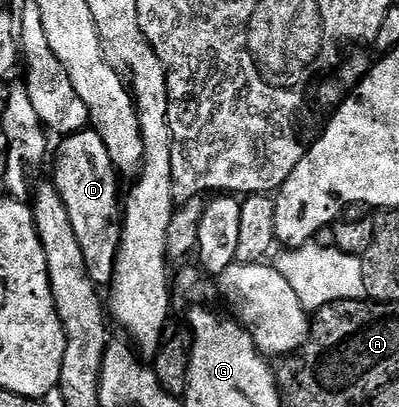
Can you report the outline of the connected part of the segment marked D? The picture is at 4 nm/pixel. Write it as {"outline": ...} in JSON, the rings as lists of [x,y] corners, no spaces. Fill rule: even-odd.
{"outline":[[[93,130],[71,132],[61,137],[62,145],[58,148],[58,157],[54,160],[54,180],[52,187],[59,192],[67,207],[68,217],[71,218],[72,230],[75,231],[76,239],[80,242],[83,250],[84,262],[92,282],[99,286],[109,285],[114,278],[114,267],[122,241],[122,218],[124,215],[123,205],[120,203],[120,192],[118,196],[118,179],[120,173],[115,168],[112,158],[108,154],[108,146],[104,146],[104,138]]]}

